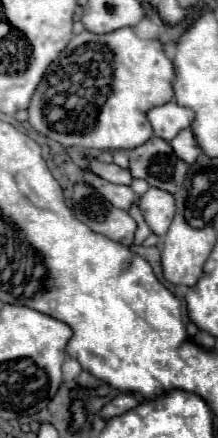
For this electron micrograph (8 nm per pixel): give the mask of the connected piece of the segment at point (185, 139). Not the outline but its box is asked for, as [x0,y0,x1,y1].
[169,128,201,164]

